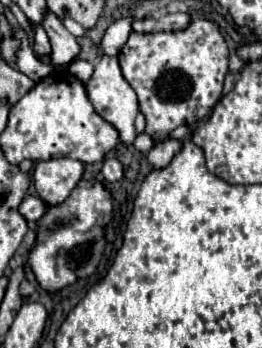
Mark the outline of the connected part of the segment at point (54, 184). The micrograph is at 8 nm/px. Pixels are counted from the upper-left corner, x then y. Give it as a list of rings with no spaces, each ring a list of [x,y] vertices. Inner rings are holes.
[[[48,159],[34,167],[34,187],[48,205],[62,203],[82,179],[84,165],[76,159]]]

